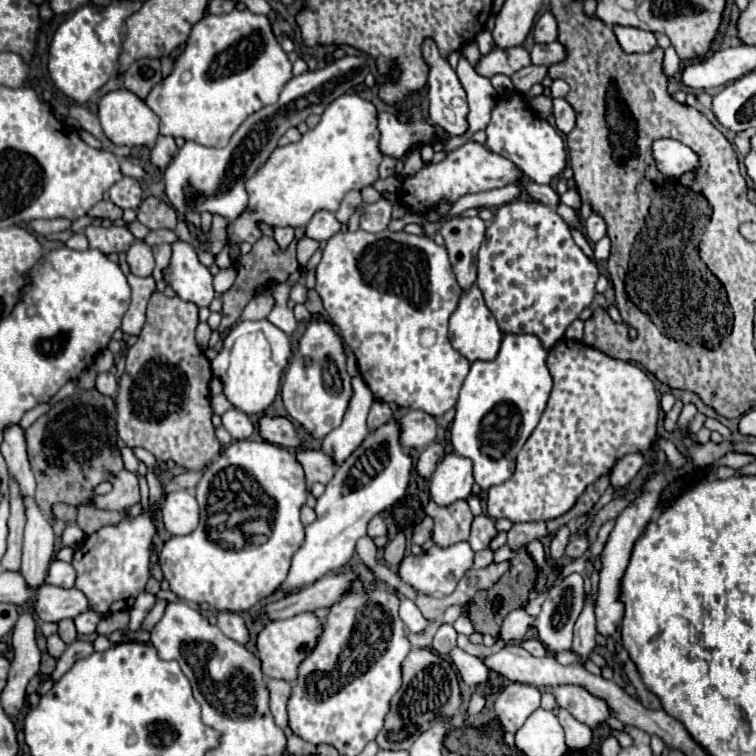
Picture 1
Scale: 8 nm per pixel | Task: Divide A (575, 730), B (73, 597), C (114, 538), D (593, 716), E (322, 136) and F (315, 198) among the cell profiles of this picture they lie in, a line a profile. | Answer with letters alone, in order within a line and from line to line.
A
B
C
D
E F

